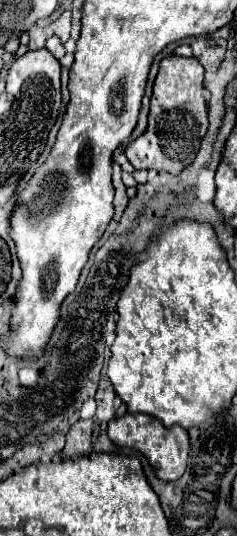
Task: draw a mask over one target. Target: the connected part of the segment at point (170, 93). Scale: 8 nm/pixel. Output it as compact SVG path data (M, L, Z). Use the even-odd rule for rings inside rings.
M168 56L160 62L160 70L152 90L148 128L124 150L128 162L134 168L154 168L166 170L170 174L180 174L188 164L192 164L200 148L200 140L204 138L208 128L208 110L202 98L202 82L204 68L196 58Z

